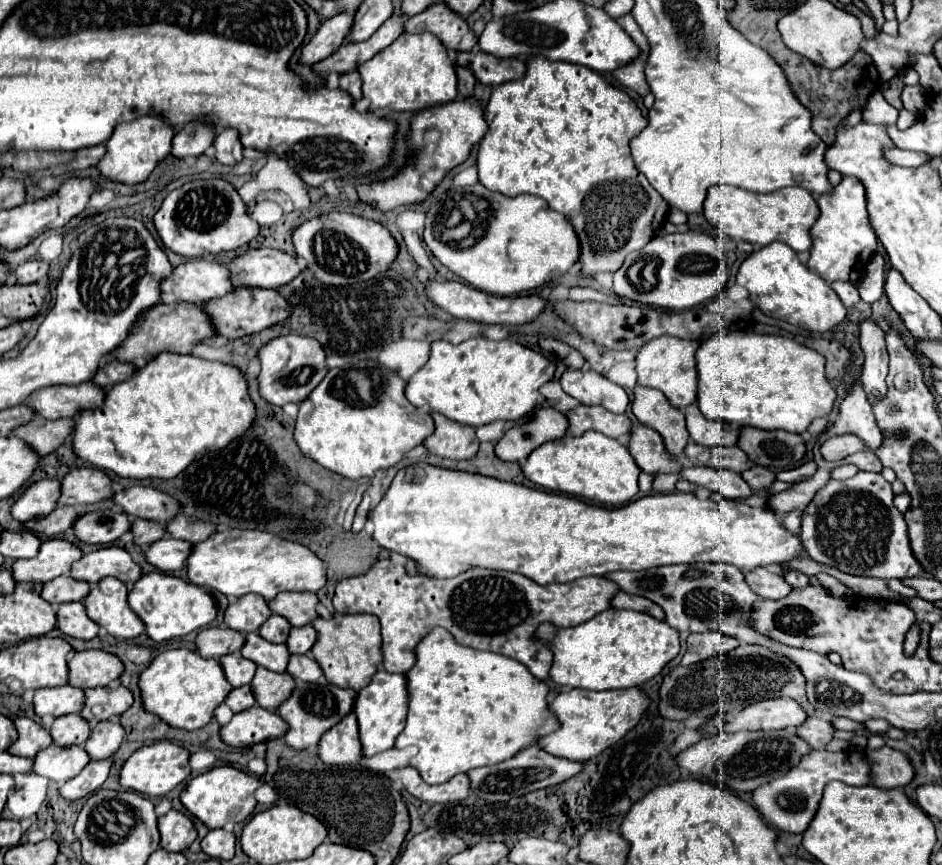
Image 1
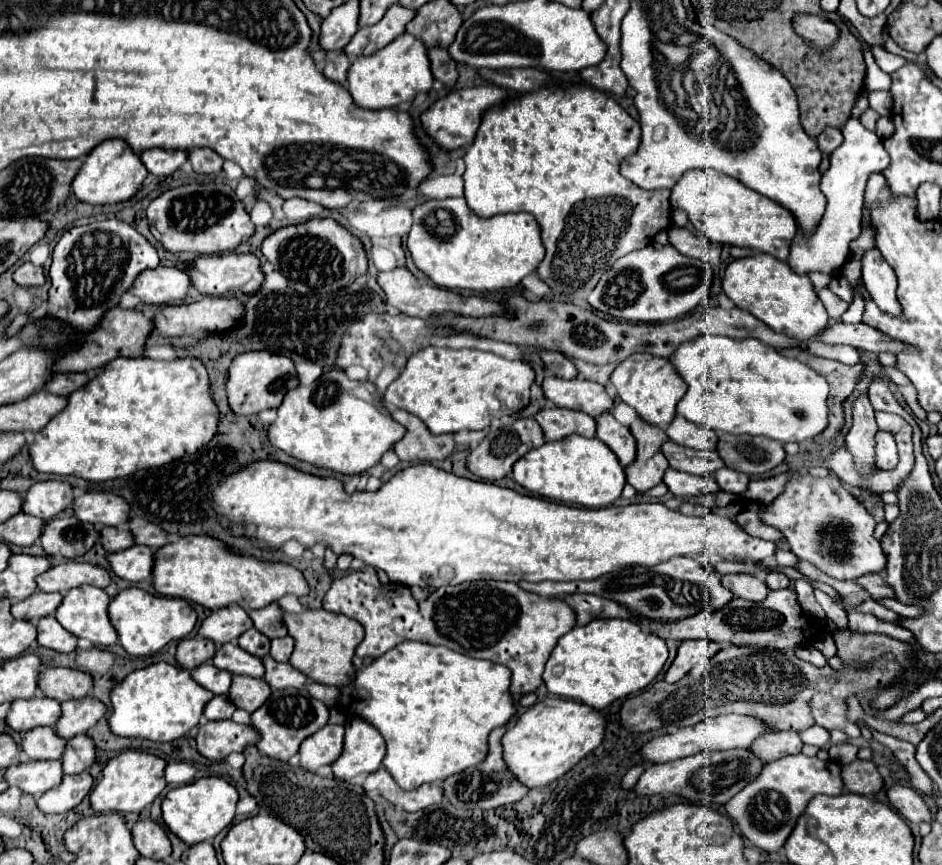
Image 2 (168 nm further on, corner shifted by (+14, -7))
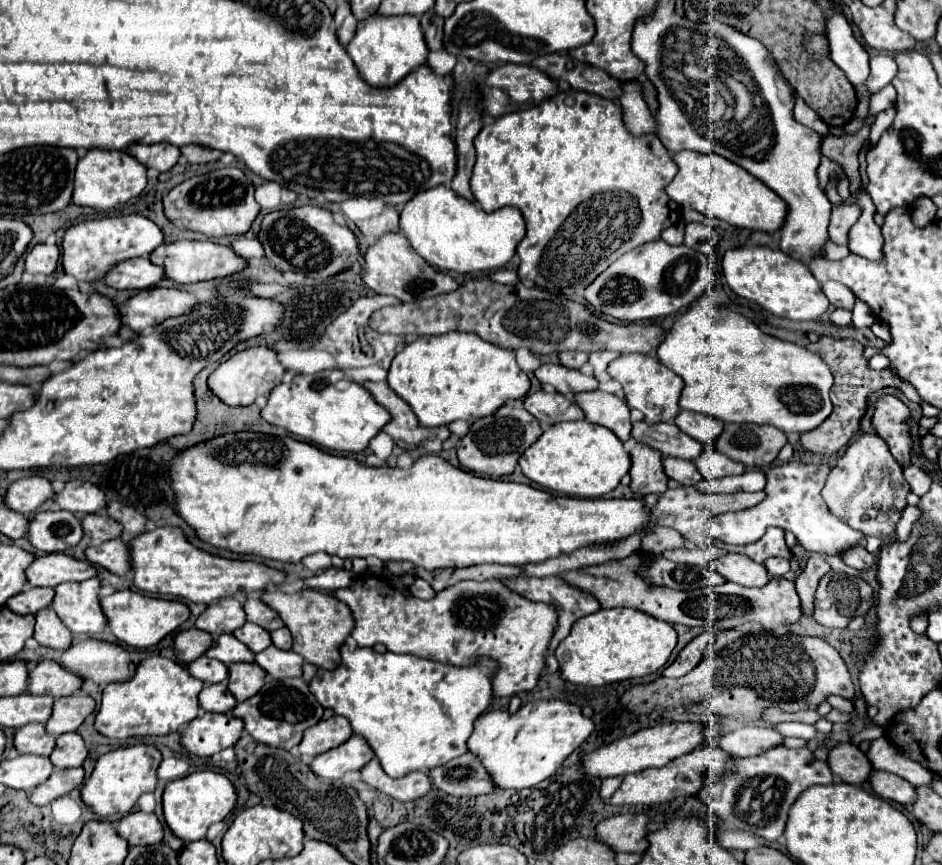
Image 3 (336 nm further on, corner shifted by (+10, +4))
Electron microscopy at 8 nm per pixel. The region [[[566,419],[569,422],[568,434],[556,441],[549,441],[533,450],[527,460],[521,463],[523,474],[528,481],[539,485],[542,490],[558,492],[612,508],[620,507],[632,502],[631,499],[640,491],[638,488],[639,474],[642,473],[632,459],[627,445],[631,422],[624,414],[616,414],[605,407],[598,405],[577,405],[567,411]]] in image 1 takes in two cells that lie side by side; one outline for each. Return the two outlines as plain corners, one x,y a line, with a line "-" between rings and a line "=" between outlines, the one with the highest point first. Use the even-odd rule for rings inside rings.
577,405
571,411
567,411
566,419
569,422
567,432
574,437
590,430
599,431
622,444
627,444
632,428
631,422
624,414
613,413
598,405
=
586,431
578,437
565,434
563,438
540,445
521,466
527,480
542,490
568,494
612,508
632,502
631,499
640,491
638,478
642,470
632,459
628,445
599,431

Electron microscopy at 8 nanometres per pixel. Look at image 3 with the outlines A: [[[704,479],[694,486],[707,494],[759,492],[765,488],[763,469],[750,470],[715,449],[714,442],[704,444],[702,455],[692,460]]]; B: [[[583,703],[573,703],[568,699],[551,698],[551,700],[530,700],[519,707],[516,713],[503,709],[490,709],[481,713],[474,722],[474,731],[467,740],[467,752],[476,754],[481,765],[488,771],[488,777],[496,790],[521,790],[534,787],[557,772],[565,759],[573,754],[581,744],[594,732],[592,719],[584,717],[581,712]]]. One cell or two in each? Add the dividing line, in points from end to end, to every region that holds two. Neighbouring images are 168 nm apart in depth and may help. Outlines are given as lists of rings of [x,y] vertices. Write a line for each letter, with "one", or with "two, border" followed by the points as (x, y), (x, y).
A: two, border (746, 470), (739, 474), (731, 474), (716, 479), (704, 478)
B: one

